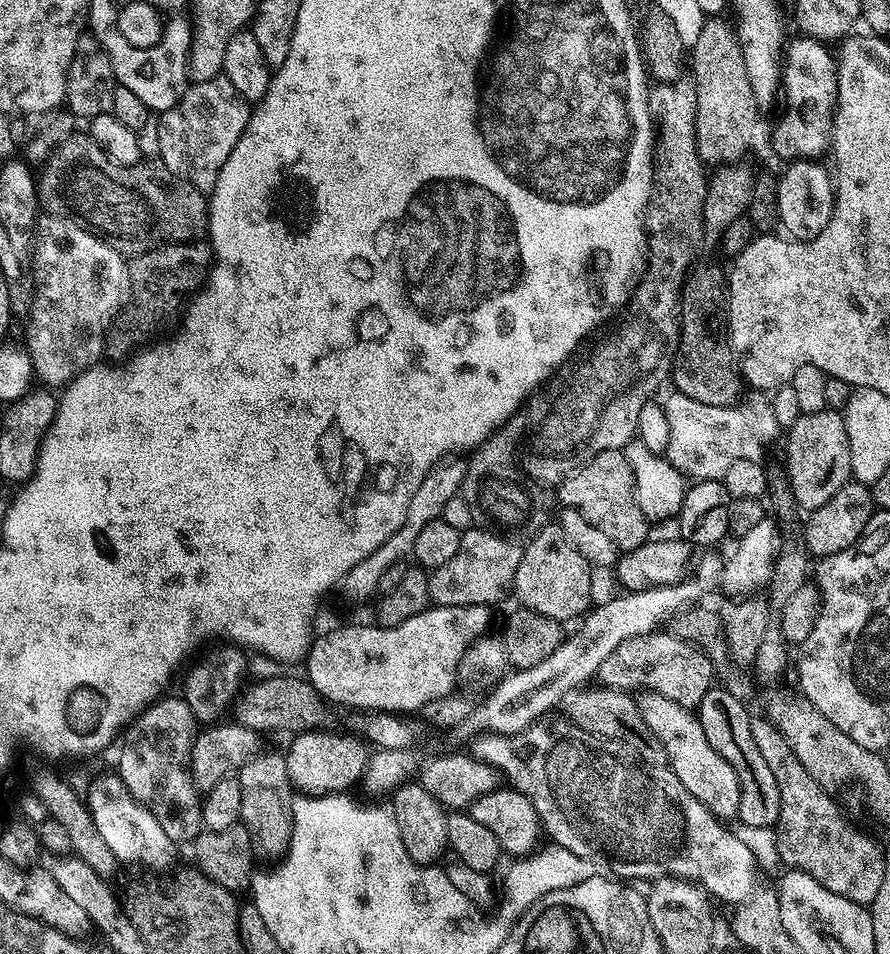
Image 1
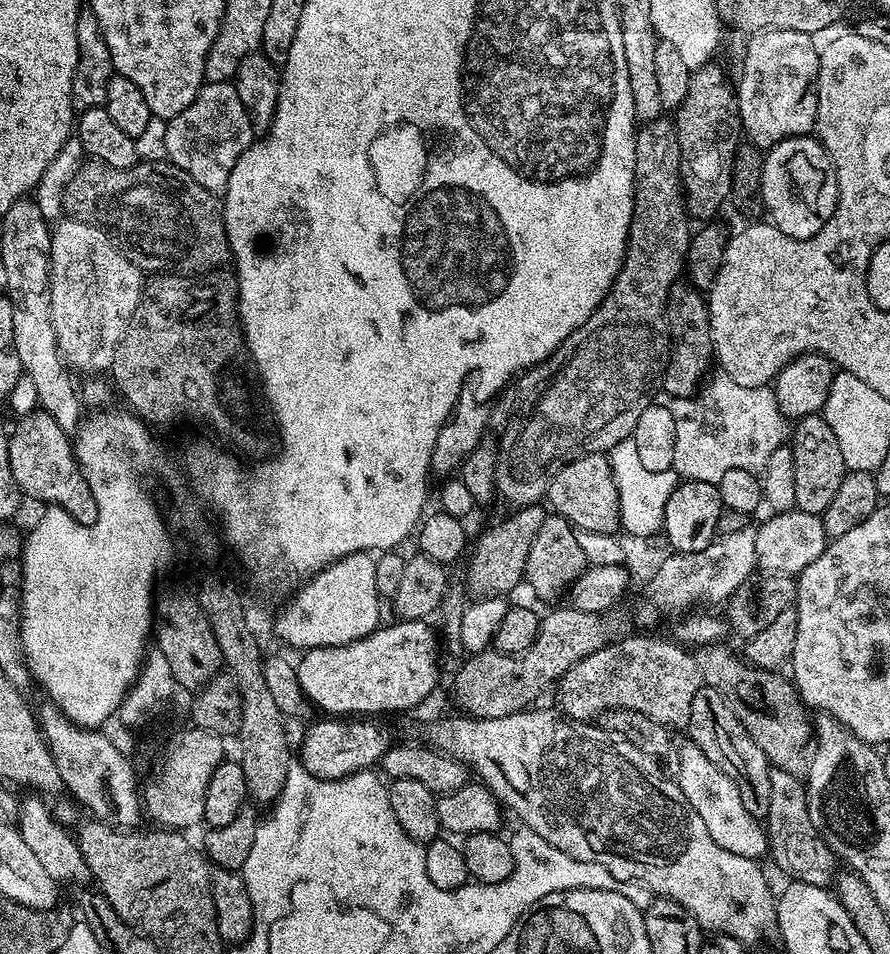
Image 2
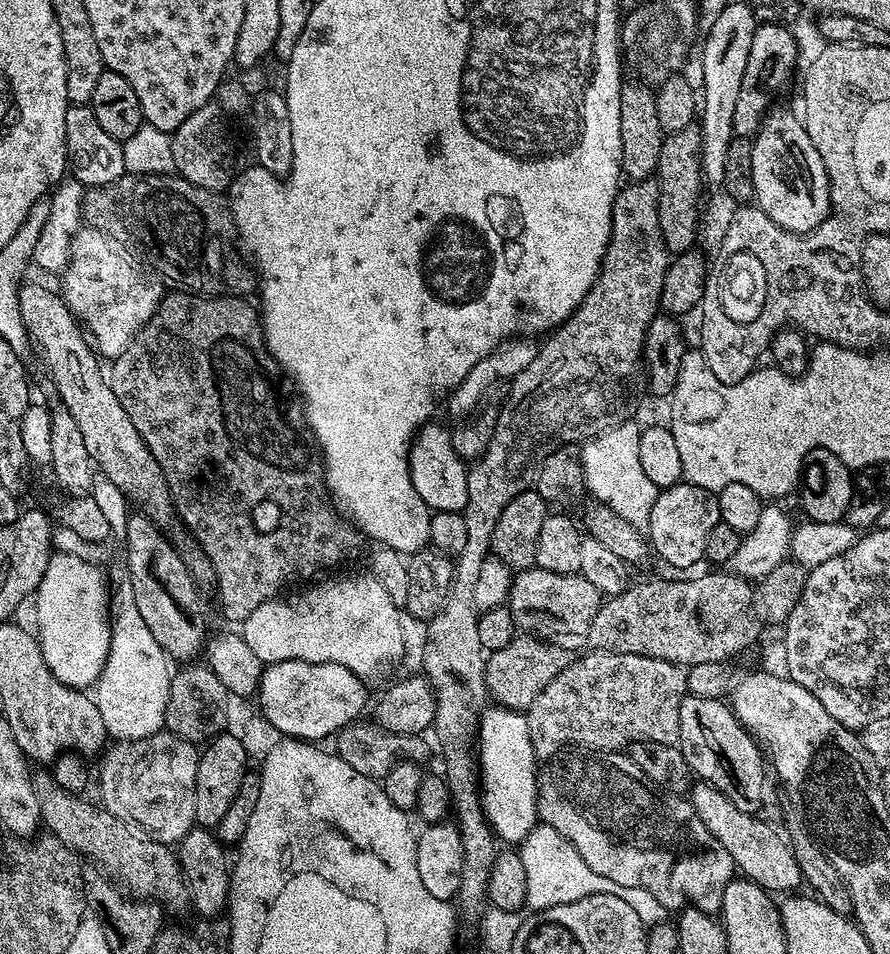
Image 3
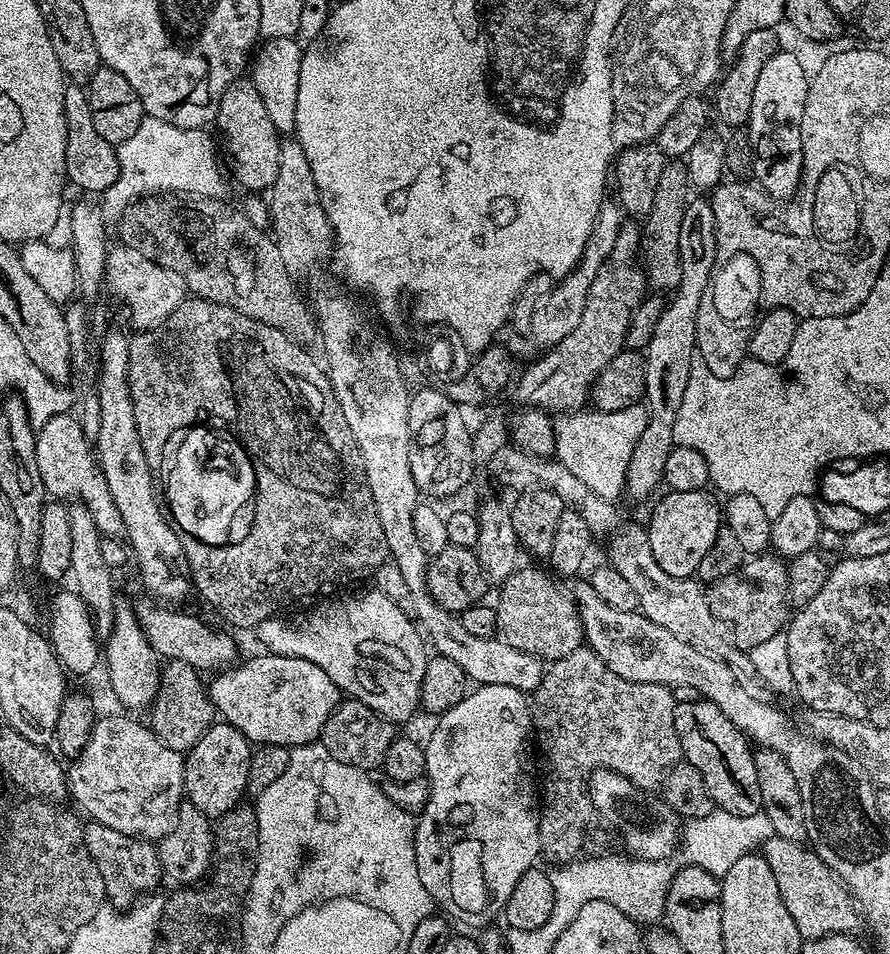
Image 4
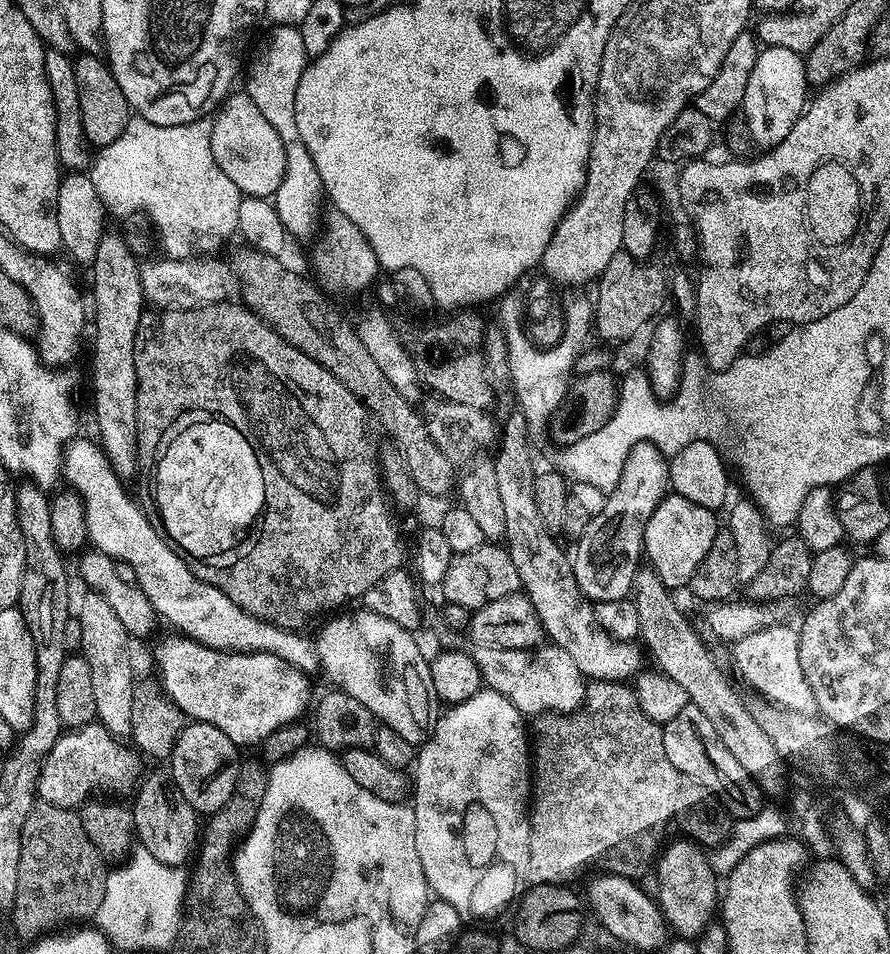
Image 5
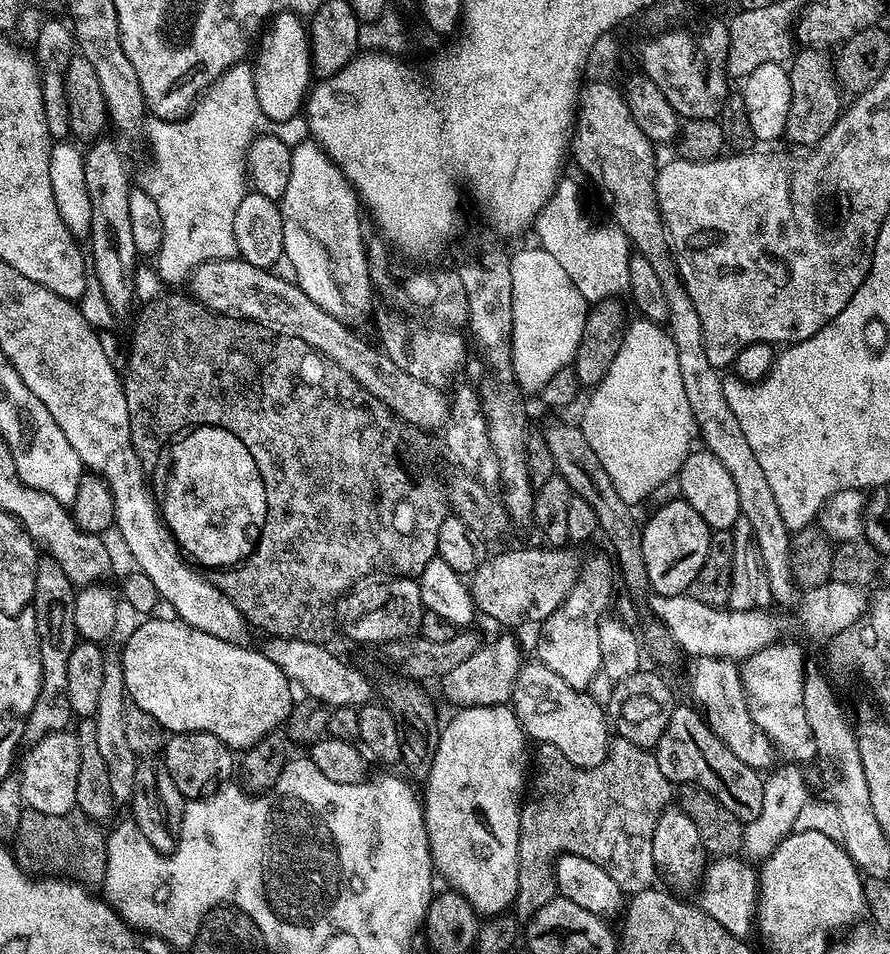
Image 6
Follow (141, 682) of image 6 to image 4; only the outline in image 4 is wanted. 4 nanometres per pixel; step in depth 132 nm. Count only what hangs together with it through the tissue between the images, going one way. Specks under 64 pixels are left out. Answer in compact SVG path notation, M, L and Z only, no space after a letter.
M263 654L253 660L237 663L227 670L221 671L207 685L208 696L216 707L217 713L227 723L232 724L253 745L283 744L285 746L299 746L313 743L323 733L326 718L336 708L342 699L339 688L326 678L326 670L314 666L314 662L306 662L302 658L289 656L273 656Z

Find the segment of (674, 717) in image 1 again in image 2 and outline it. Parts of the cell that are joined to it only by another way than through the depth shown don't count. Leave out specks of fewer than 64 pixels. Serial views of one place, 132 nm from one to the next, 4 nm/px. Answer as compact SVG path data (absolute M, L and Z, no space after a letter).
M691 738L677 743L674 748L674 761L676 760L676 773L674 779L679 784L682 794L686 794L686 802L694 806L698 818L710 830L710 838L722 846L722 850L730 850L730 854L742 854L742 858L759 861L760 855L768 852L768 833L765 825L757 817L742 806L742 794L738 794L738 786L725 772L718 770L702 750Z

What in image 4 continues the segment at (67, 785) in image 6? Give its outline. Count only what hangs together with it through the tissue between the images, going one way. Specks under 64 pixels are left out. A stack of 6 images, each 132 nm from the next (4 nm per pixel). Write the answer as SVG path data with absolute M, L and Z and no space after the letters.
M101 715L95 721L85 748L67 765L66 775L71 799L76 799L92 815L89 817L95 823L110 826L127 836L138 836L141 840L161 840L174 826L186 796L184 756L158 739L147 723L139 724L128 716Z

